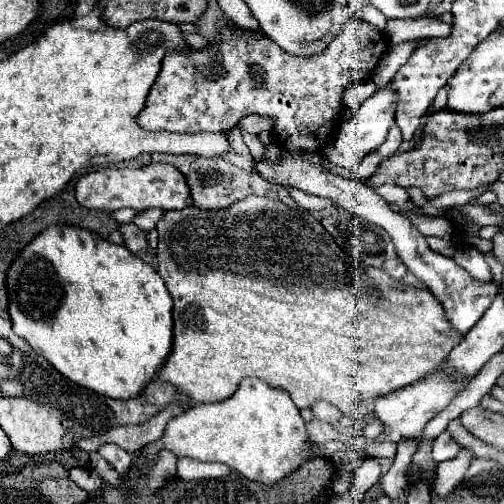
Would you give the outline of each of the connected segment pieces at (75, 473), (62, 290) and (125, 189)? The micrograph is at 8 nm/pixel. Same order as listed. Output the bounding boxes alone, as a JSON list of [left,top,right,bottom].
[[70,469,106,493],[8,227,172,399],[76,165,192,211]]

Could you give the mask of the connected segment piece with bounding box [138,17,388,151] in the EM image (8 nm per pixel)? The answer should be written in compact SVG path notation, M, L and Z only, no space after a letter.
M352 19L348 27L336 35L328 45L324 55L314 57L292 57L282 51L272 39L262 33L248 33L234 25L224 31L224 39L216 47L202 51L168 51L164 57L162 71L156 83L150 89L144 111L138 117L138 123L148 131L174 131L174 133L228 133L242 117L258 113L274 119L274 135L278 143L290 151L320 151L330 135L340 125L342 113L342 91L358 81L364 81L372 75L374 67L388 49L388 41L382 31L368 25L364 19Z

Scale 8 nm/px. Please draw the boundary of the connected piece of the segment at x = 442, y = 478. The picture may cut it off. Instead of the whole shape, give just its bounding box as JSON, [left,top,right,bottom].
[432,453,474,497]

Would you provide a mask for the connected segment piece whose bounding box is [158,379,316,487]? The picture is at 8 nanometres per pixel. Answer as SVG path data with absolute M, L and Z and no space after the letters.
M244 379L238 391L226 401L194 405L170 419L164 437L158 441L158 447L168 449L178 457L224 463L246 479L266 487L276 485L302 467L314 445L316 443L312 443L306 423L300 417L300 409L292 403L288 391L260 379Z

